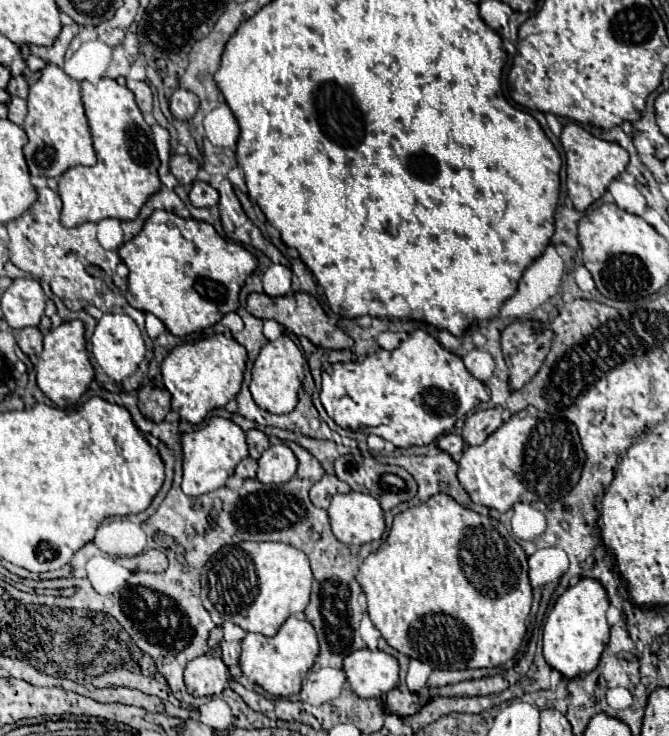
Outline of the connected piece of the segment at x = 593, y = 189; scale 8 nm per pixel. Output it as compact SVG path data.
M568 122L562 128L560 142L566 152L566 186L568 186L568 198L572 200L574 208L584 212L592 202L596 202L608 188L608 184L624 172L628 164L628 152L616 144L616 142L606 142L596 136L592 136L588 130L578 126L576 122Z

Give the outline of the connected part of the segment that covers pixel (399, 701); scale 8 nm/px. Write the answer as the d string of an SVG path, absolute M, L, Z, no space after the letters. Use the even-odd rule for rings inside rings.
M390 690L386 696L384 696L384 704L386 704L386 710L390 714L396 714L400 718L406 718L406 716L412 716L414 712L418 712L420 708L420 702L418 702L418 694L414 692L408 692L408 690Z

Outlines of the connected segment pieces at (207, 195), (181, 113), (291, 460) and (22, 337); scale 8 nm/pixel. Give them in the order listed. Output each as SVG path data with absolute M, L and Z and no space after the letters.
M194 182L190 190L190 202L198 208L212 208L218 204L218 192L208 182Z
M178 88L170 98L170 110L178 120L190 120L198 110L198 96L190 90Z
M286 444L270 446L258 460L258 480L262 484L280 484L294 476L298 460Z
M38 328L14 330L14 338L16 338L20 350L26 356L40 356L40 352L42 352L42 332Z

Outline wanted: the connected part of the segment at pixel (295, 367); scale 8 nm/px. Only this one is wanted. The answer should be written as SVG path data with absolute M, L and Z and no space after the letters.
M280 336L278 340L268 342L260 350L252 368L250 392L260 408L272 414L288 414L298 404L298 390L302 386L302 380L304 380L304 356L288 336Z

